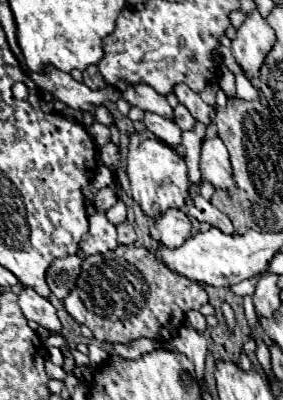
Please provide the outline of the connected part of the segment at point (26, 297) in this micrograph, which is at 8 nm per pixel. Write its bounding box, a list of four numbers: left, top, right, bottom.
[19,288,67,348]

